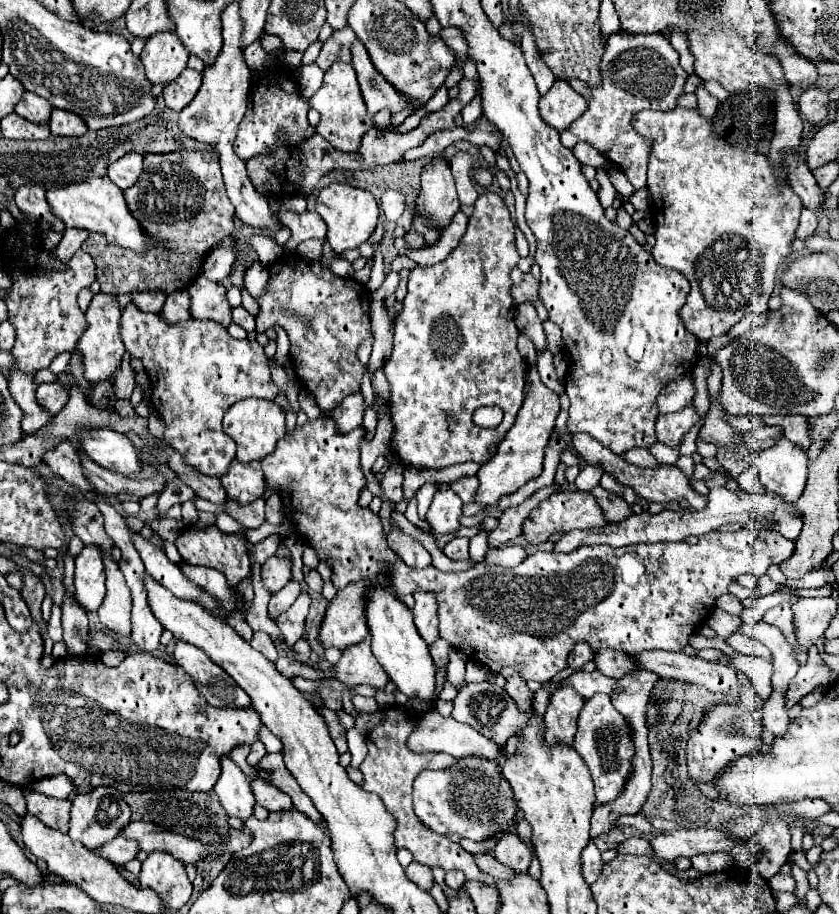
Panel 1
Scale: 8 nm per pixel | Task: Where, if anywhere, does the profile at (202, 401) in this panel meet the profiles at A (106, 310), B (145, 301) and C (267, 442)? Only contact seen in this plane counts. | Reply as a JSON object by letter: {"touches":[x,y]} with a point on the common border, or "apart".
{"A":{"touches":[120,330]},"B":{"touches":[145,311]},"C":{"touches":[228,409]}}

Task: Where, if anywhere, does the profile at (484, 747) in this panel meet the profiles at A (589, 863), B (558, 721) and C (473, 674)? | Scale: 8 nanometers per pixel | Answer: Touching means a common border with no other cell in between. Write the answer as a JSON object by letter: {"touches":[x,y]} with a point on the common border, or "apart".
{"A":"apart","B":"apart","C":"apart"}

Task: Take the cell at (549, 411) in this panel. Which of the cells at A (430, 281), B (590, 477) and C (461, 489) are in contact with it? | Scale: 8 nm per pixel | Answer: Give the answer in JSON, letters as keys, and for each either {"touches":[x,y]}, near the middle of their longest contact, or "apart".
{"A":{"touches":[518,409]},"B":"apart","C":{"touches":[477,488]}}

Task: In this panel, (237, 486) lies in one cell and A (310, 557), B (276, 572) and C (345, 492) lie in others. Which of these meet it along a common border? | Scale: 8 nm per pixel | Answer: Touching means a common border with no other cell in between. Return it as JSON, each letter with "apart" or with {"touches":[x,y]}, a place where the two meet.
{"A":"apart","B":"apart","C":{"touches":[263,474]}}

